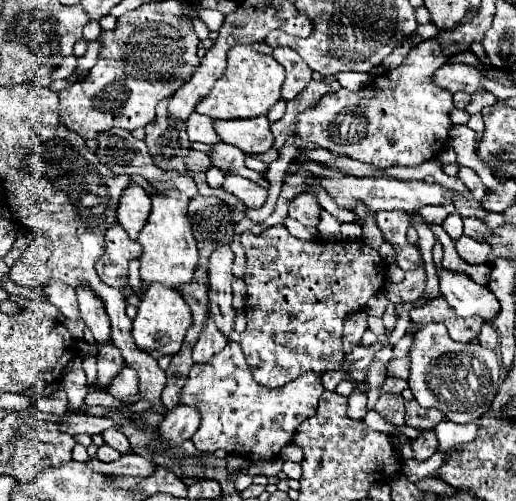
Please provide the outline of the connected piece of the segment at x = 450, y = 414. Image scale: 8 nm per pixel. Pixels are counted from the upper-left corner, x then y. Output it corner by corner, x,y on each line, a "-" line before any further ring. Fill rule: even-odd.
431,322
421,326
413,336
409,358
409,388
423,408
437,408
447,416
447,420
457,424
473,422
489,410
499,388
499,362
493,350
483,348
481,344
455,342
445,326

